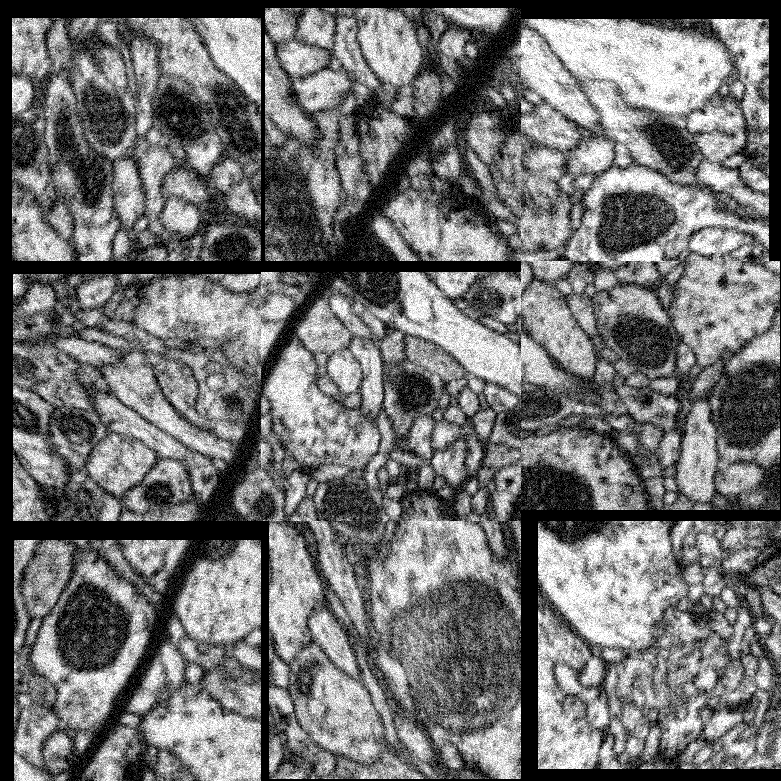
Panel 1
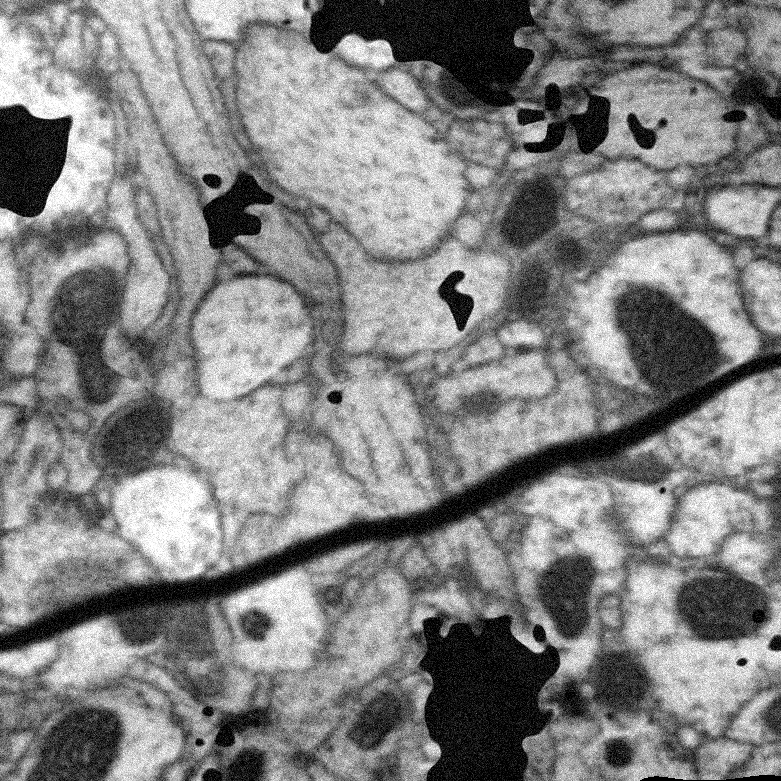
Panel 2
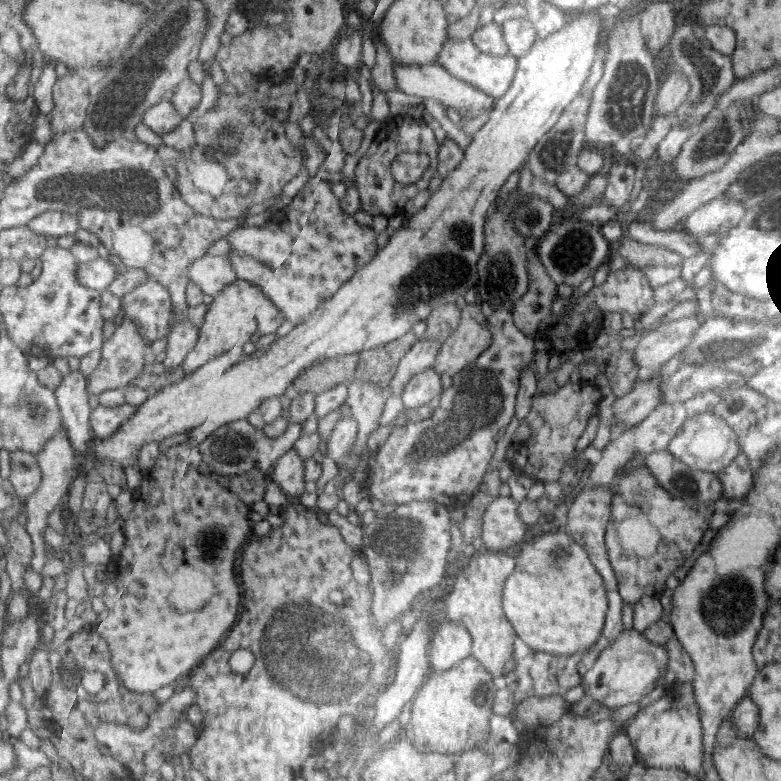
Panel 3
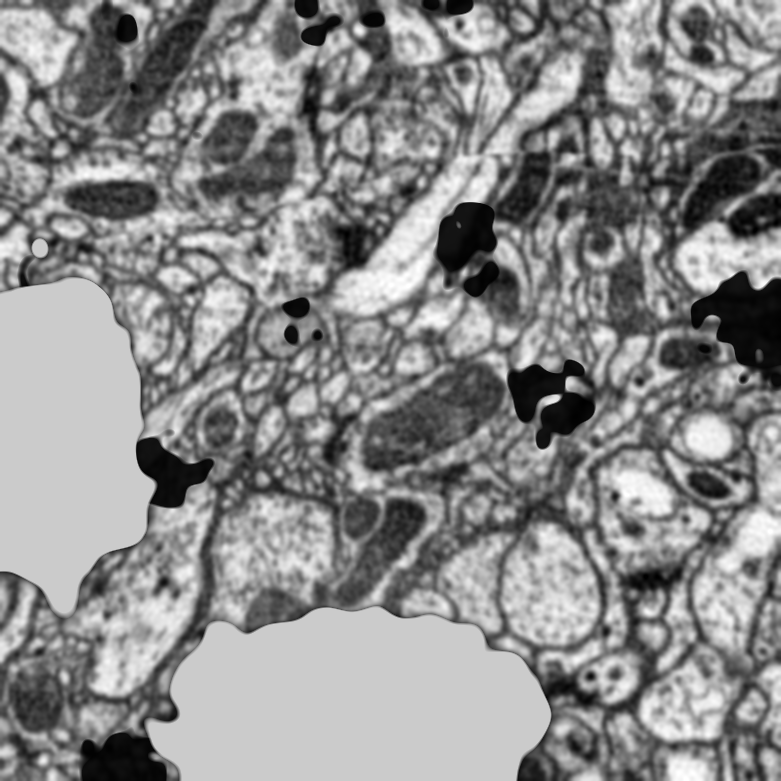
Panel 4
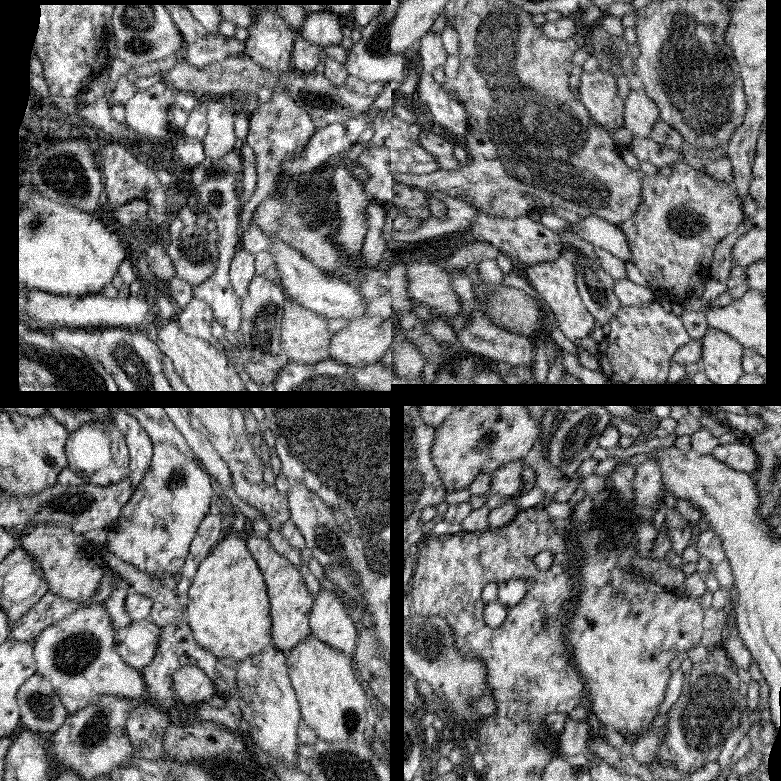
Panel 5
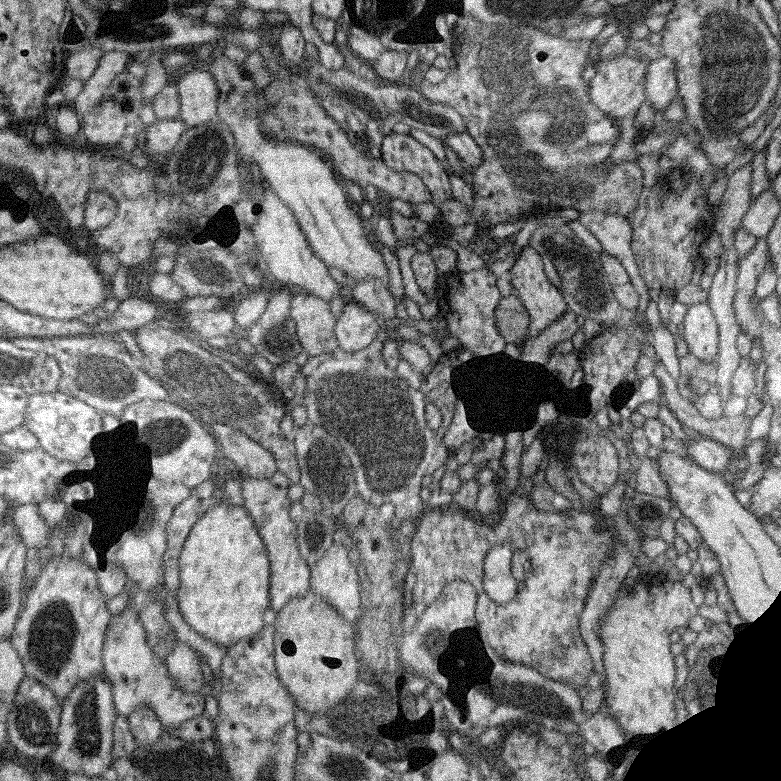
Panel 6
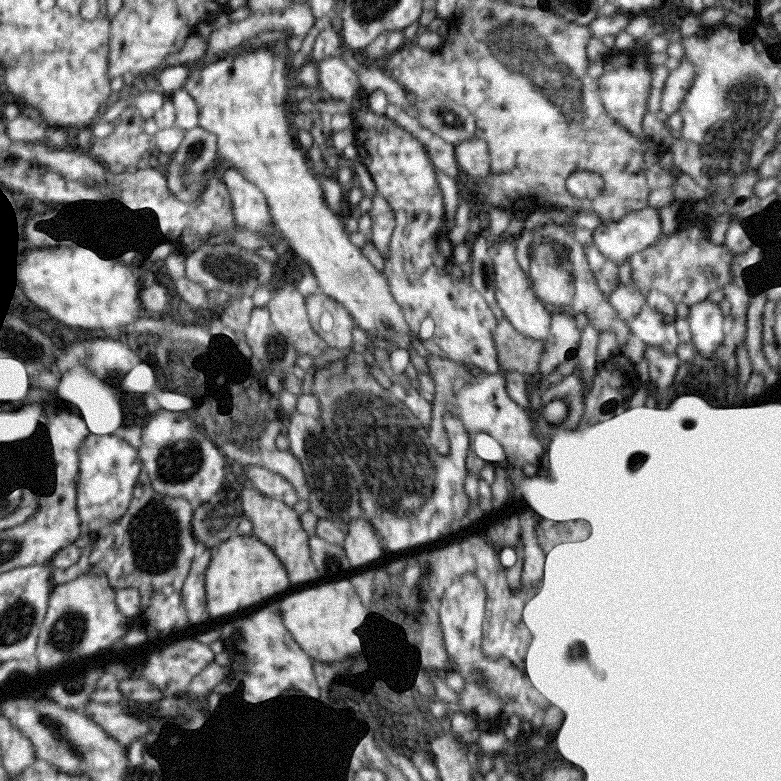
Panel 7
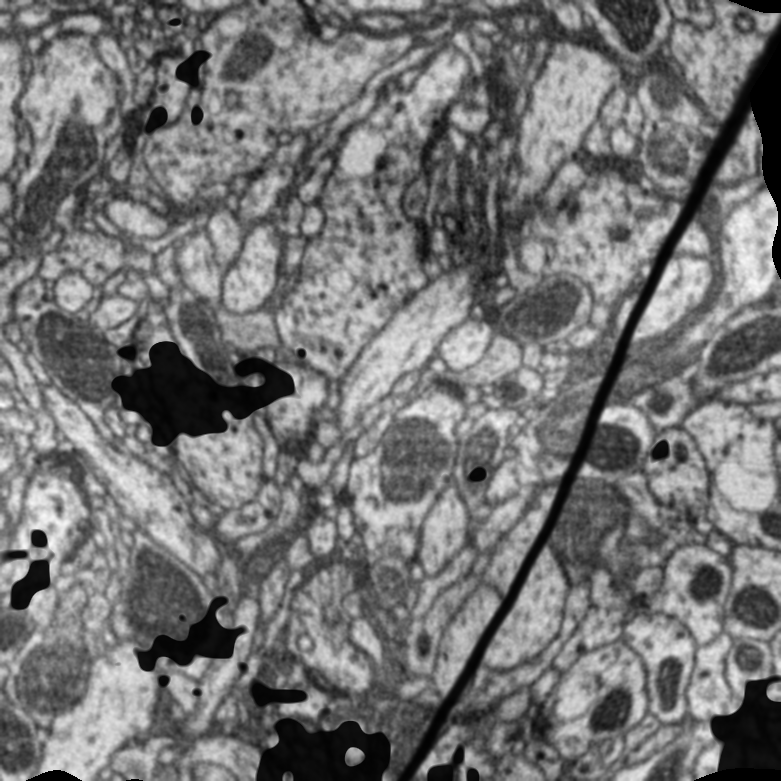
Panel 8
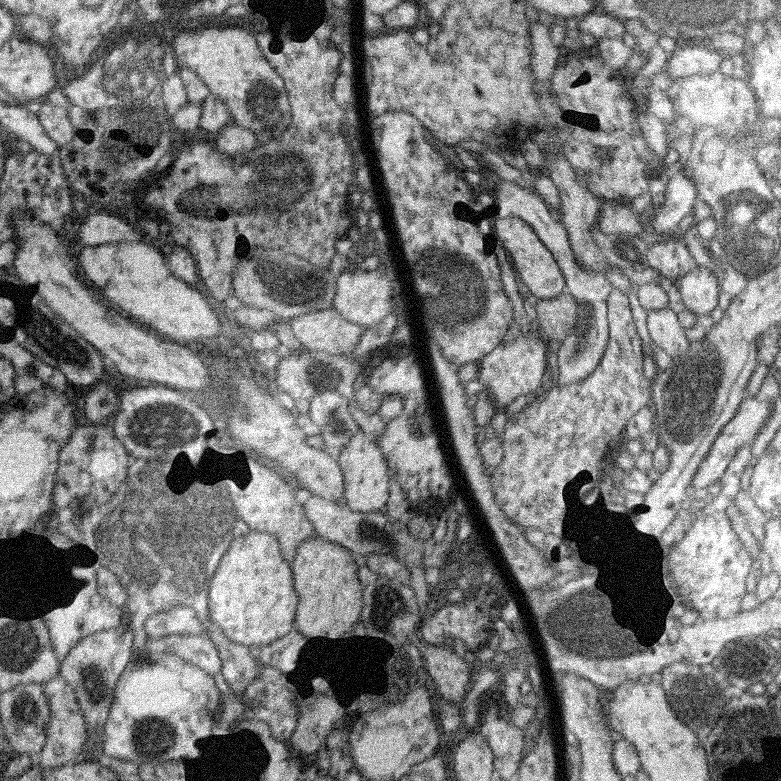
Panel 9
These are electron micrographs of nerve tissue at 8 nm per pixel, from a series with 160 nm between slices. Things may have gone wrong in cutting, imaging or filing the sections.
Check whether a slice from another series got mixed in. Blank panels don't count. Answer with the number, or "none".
2

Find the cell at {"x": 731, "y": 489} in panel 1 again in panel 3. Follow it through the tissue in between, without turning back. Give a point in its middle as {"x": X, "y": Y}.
{"x": 25, "y": 477}

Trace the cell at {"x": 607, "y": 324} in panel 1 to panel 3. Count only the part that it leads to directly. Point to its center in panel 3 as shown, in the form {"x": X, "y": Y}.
{"x": 122, "y": 358}

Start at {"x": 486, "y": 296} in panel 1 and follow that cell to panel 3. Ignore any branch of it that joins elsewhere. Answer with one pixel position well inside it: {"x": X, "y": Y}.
{"x": 268, "y": 319}

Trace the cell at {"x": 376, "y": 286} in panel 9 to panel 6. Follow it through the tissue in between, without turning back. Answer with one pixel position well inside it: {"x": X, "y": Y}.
{"x": 358, "y": 331}

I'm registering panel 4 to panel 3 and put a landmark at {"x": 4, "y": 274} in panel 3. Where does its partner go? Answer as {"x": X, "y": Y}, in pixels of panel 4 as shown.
{"x": 6, "y": 279}

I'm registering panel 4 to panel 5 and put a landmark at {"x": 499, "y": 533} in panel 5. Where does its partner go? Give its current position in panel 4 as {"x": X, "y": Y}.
{"x": 260, "y": 504}

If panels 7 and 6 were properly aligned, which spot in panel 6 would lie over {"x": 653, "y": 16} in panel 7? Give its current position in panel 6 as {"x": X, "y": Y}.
{"x": 643, "y": 5}

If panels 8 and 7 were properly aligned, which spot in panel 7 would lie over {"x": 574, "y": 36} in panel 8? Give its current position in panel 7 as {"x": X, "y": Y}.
{"x": 224, "y": 47}

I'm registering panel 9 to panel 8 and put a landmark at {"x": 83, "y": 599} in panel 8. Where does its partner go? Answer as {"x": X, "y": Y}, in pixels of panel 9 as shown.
{"x": 674, "y": 635}

